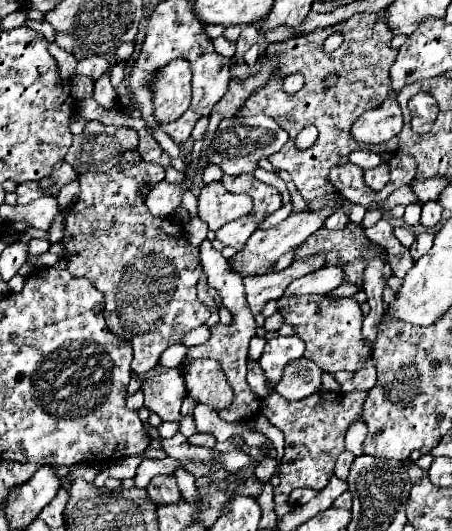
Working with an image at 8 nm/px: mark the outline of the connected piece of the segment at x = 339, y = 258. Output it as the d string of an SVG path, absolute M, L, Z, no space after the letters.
M350 223L346 229L340 229L340 231L330 231L322 227L300 245L296 259L324 253L328 261L326 265L342 267L346 271L346 281L356 283L360 287L362 273L366 267L366 261L362 257L362 251L366 245L368 245L368 239L364 235L362 225Z

